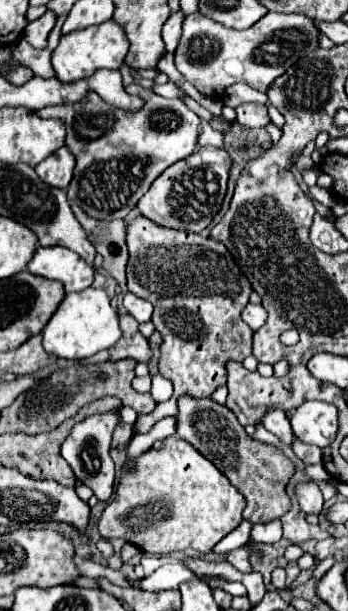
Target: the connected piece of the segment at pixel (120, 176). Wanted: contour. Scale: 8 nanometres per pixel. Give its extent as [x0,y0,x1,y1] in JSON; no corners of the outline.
[35,84,199,222]

